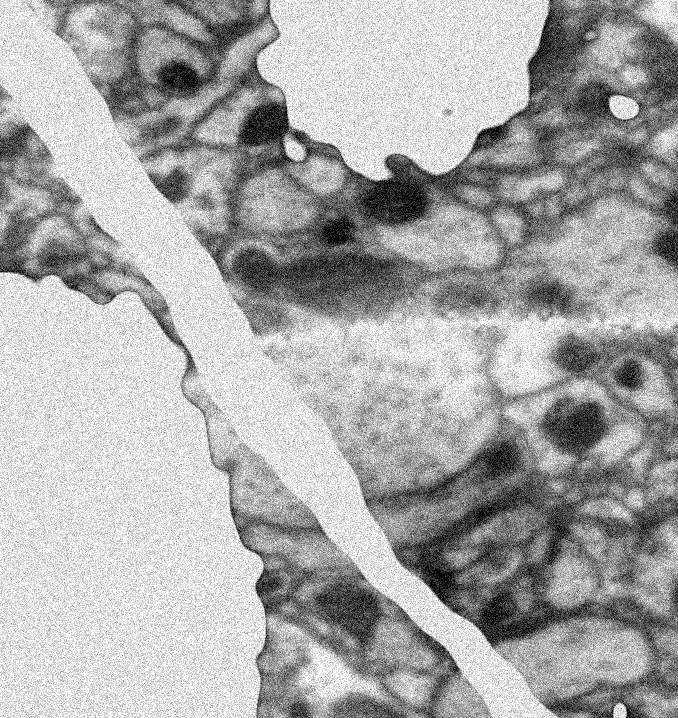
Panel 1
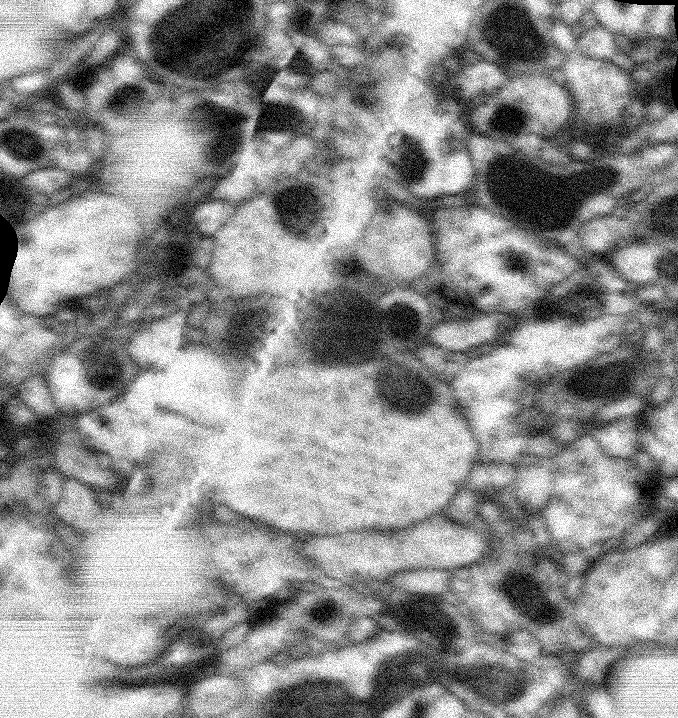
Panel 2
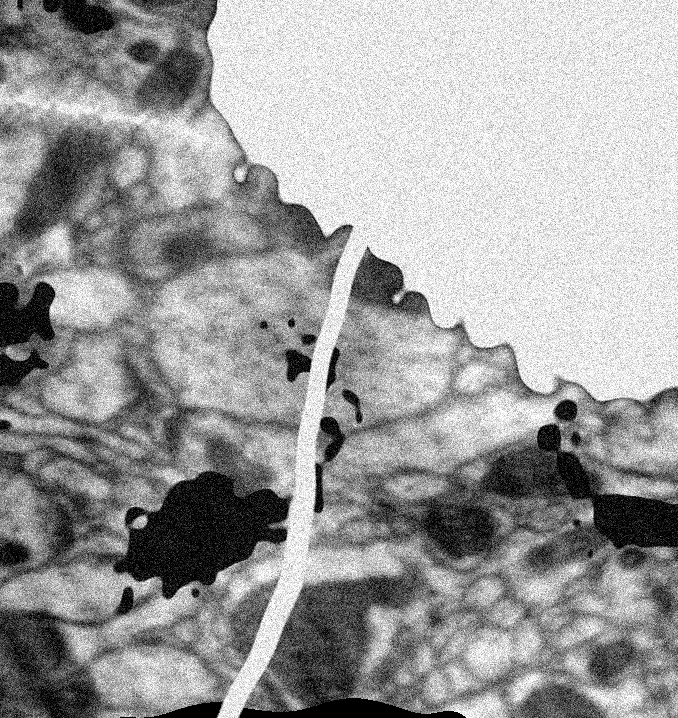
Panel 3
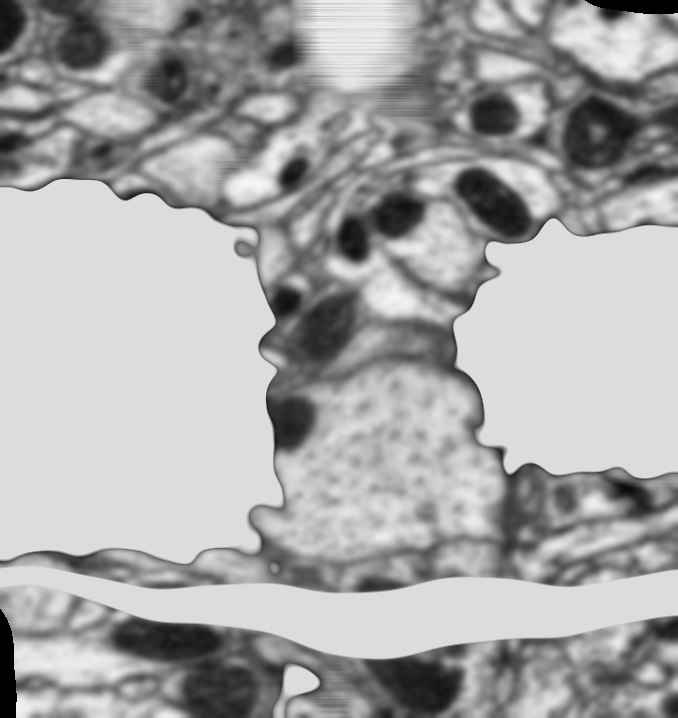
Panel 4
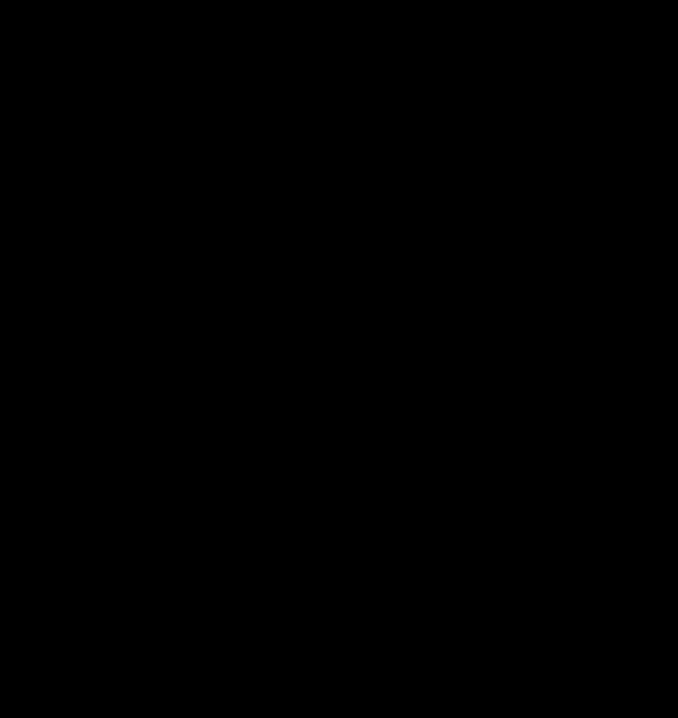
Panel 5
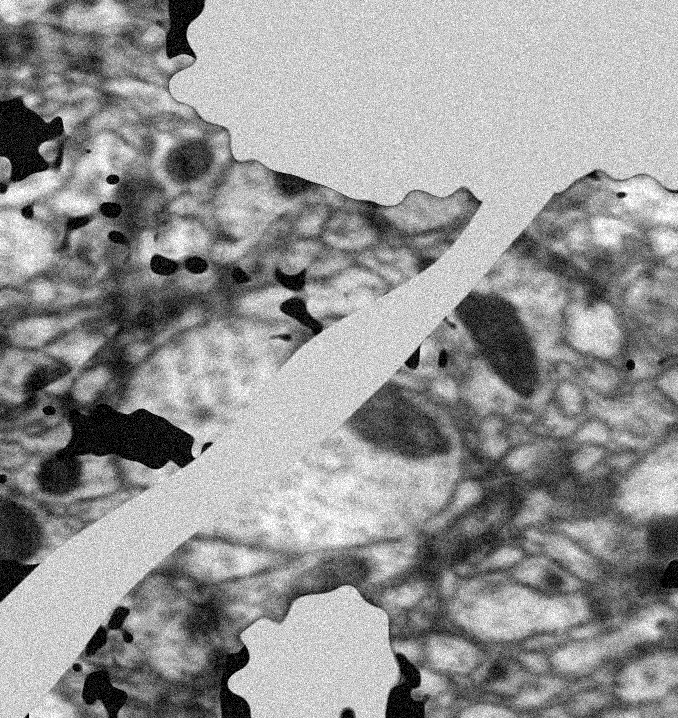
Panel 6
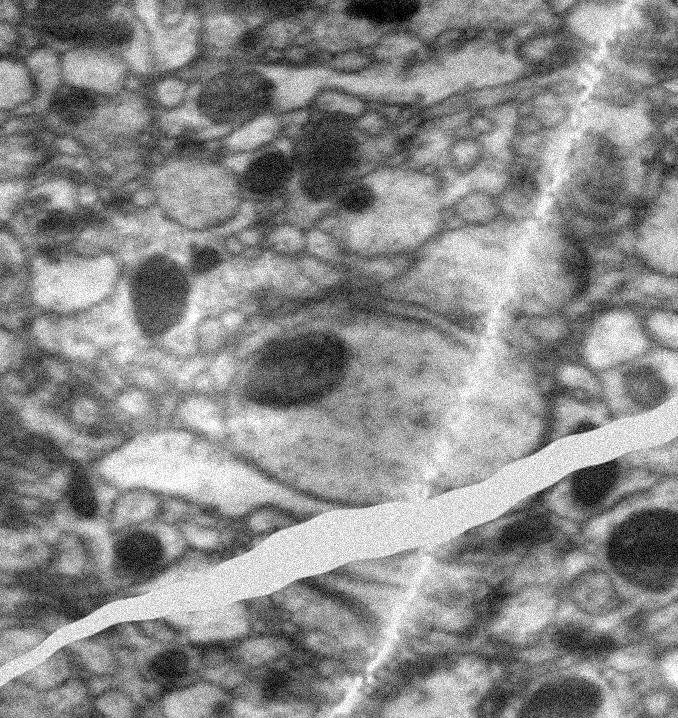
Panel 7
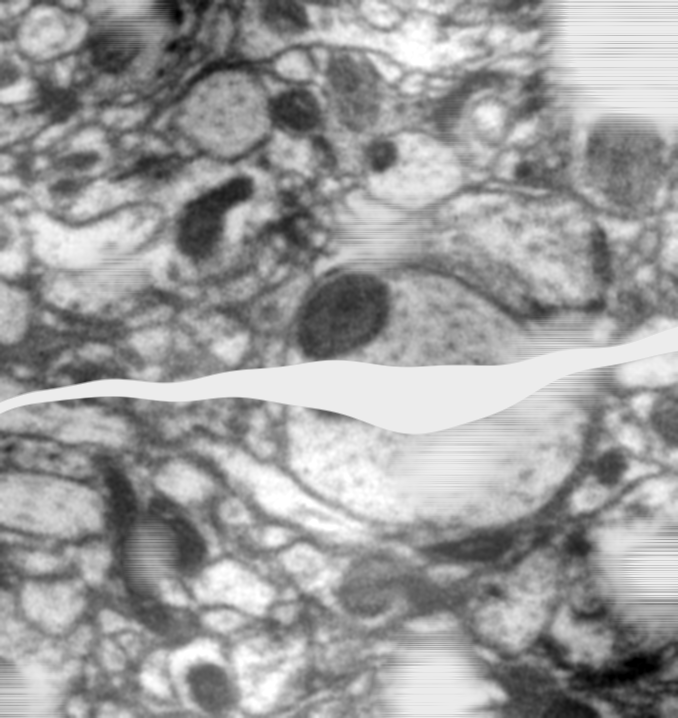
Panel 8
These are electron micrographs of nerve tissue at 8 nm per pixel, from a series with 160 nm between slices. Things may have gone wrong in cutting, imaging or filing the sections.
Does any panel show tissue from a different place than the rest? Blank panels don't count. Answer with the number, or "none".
none

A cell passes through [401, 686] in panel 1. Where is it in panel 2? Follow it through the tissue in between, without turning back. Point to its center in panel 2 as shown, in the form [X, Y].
[209, 698]

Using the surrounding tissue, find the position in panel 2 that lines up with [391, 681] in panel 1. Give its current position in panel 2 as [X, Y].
[282, 678]

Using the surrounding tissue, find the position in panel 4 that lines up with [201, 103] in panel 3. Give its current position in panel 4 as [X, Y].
[457, 208]

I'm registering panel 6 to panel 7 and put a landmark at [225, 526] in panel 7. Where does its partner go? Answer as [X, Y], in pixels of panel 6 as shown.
[445, 568]

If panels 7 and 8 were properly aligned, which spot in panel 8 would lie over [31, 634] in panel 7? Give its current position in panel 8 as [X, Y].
[50, 593]

